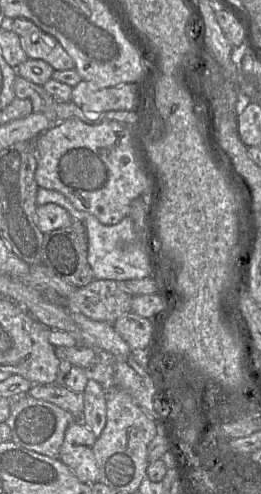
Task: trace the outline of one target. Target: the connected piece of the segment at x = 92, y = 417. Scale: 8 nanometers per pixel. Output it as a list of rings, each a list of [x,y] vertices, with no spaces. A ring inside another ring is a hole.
[[[89,379],[83,391],[84,409],[80,418],[98,438],[106,424],[106,391],[103,386],[95,380]]]

